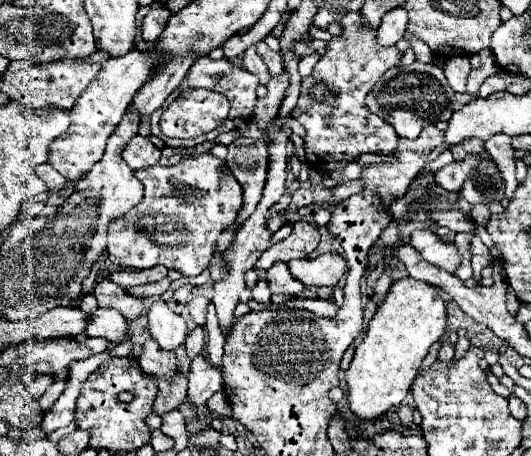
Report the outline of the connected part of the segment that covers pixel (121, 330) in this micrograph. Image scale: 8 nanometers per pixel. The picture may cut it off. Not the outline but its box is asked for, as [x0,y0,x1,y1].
[85,307,127,343]

